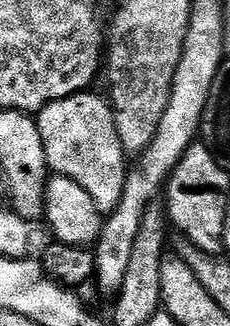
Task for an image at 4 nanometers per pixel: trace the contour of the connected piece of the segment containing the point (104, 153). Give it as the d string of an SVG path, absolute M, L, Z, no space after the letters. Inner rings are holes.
M94 90L73 92L46 105L42 115L49 157L53 161L63 160L75 168L72 170L77 174L76 179L92 194L104 214L114 211L125 190L130 158L125 150L116 113L107 99L94 93Z

